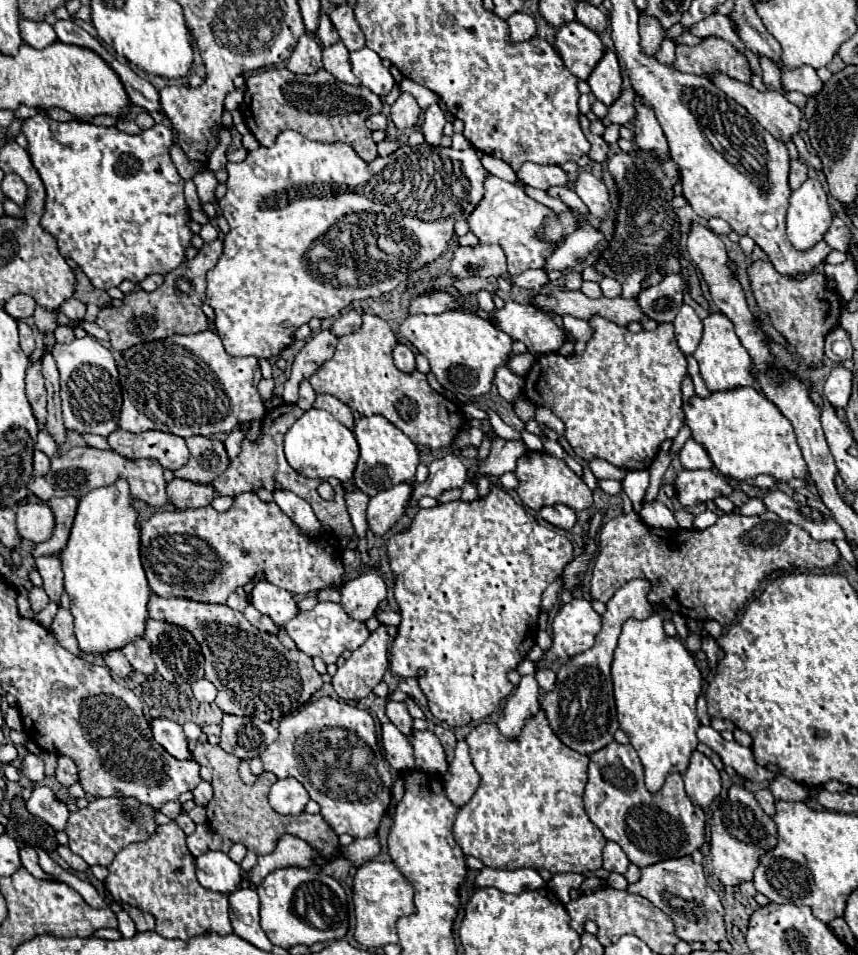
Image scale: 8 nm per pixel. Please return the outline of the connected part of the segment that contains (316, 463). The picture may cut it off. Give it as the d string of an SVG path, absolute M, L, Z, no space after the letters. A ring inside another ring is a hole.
M311 408L305 412L285 434L285 456L291 468L305 474L307 478L339 478L347 482L353 476L357 458L359 458L359 444L349 428L345 428L339 420L333 418L327 410Z

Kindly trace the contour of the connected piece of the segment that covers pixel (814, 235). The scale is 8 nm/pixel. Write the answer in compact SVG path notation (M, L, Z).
M807 178L791 192L787 210L787 238L797 250L809 250L823 240L833 220L827 194L819 180Z

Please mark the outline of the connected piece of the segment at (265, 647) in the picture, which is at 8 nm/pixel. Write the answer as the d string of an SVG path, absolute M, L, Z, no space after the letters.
M153 594L149 600L149 616L185 628L201 644L205 656L205 678L215 684L215 704L225 714L259 718L263 722L279 720L303 706L323 686L323 680L307 654L285 648L279 644L275 634L253 628L241 612L231 610L229 606L203 604L187 598L161 598Z

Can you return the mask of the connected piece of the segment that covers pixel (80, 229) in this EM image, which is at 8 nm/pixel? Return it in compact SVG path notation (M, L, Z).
M37 114L29 120L25 120L23 124L23 134L29 140L29 156L33 160L33 166L37 168L45 188L47 188L47 202L45 202L45 214L41 218L41 226L55 236L59 252L65 258L73 258L75 264L85 272L85 276L91 280L91 284L95 288L101 290L109 290L111 286L119 286L123 280L131 280L135 284L139 284L145 276L151 274L167 274L171 270L175 270L181 262L185 262L185 248L191 246L191 236L193 232L187 228L187 204L185 204L185 196L183 196L183 178L179 176L175 164L169 158L169 148L173 146L173 132L169 126L165 124L155 124L147 130L143 130L137 136L129 136L125 132L119 132L115 126L111 128L103 128L103 126L95 126L91 122L83 122L83 120L71 120L71 122L57 122L53 118L49 118L47 114Z

